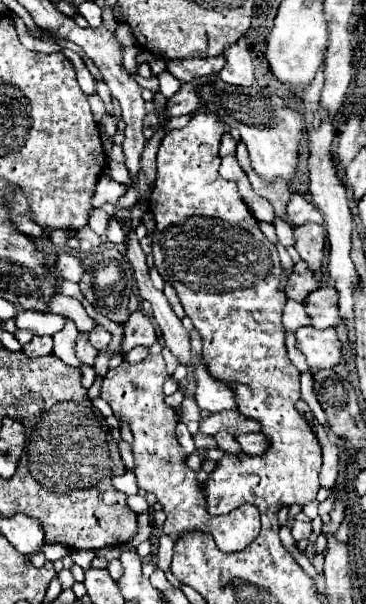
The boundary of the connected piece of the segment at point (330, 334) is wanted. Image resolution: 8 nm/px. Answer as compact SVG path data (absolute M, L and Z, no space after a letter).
M302 327L296 331L298 349L306 355L310 369L332 369L344 359L342 341L334 329Z

